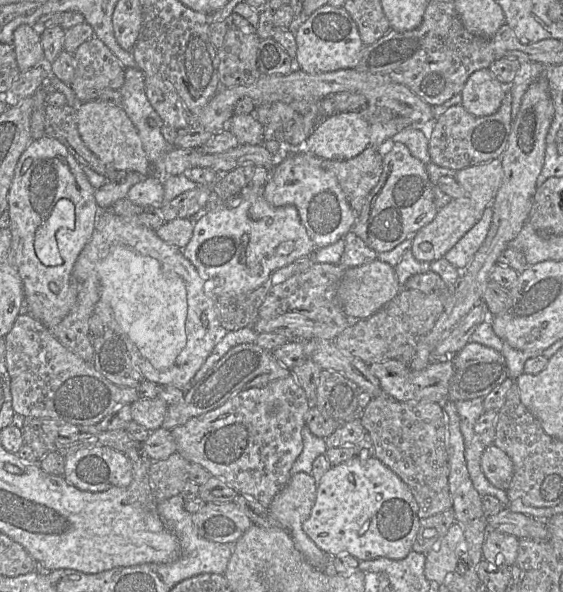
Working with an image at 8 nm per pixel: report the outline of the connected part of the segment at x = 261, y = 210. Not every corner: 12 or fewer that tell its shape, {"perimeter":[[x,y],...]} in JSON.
{"perimeter":[[255,166],[205,209],[182,250],[217,298],[253,291],[317,250]]}

